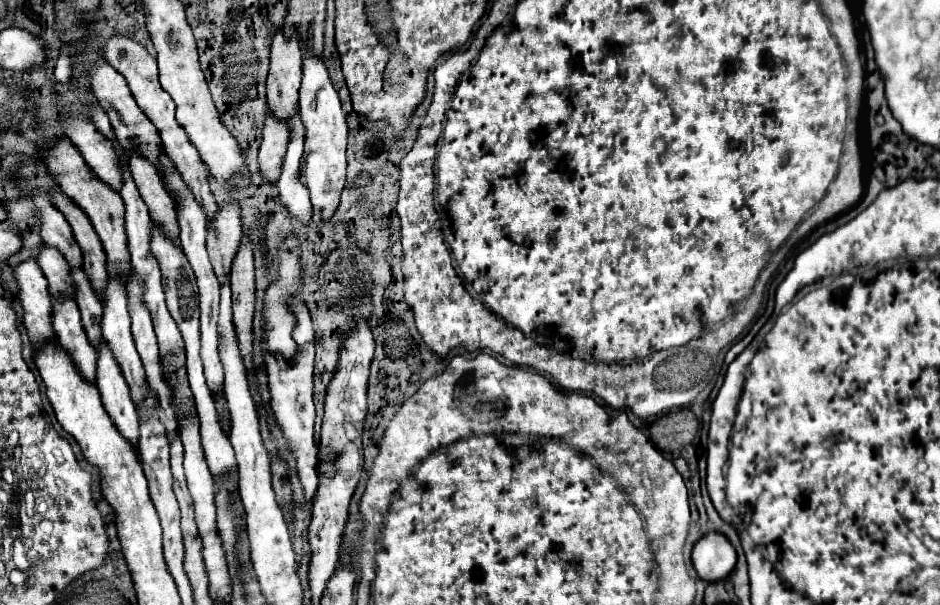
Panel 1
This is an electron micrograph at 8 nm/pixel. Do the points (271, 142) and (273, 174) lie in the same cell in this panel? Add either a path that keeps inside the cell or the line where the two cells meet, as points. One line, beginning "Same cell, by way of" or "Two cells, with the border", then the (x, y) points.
Same cell, by way of (265, 158)

